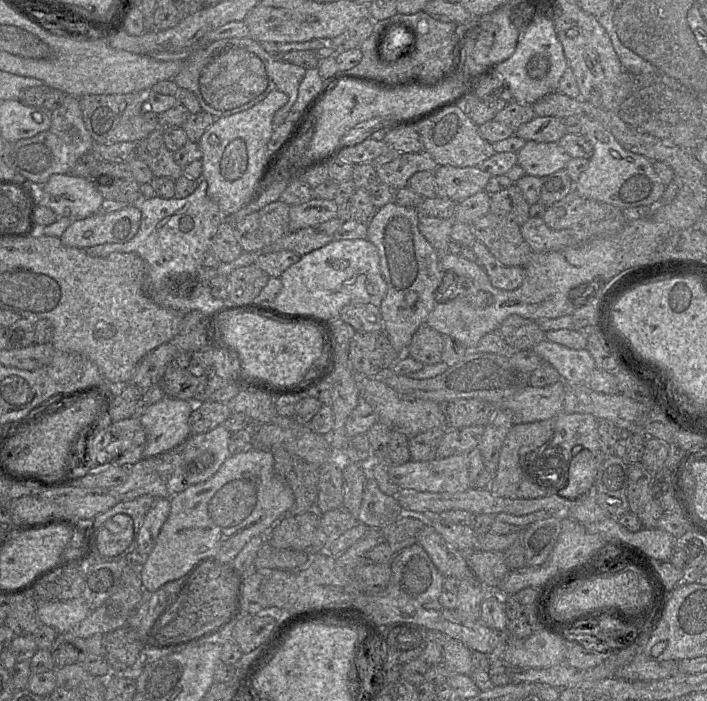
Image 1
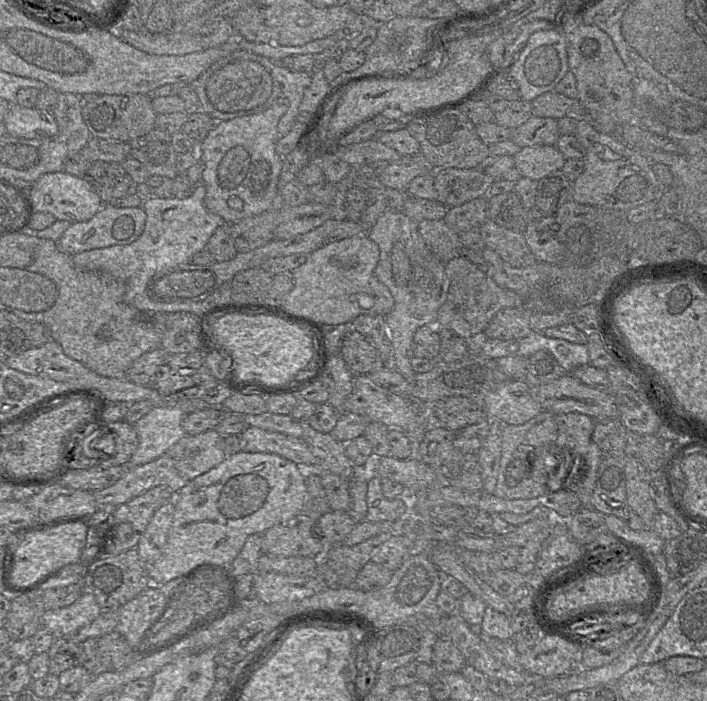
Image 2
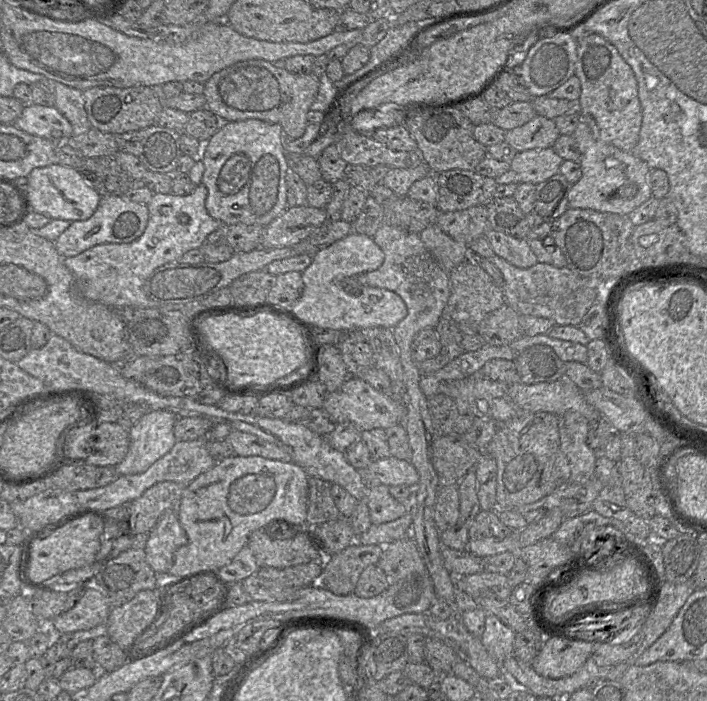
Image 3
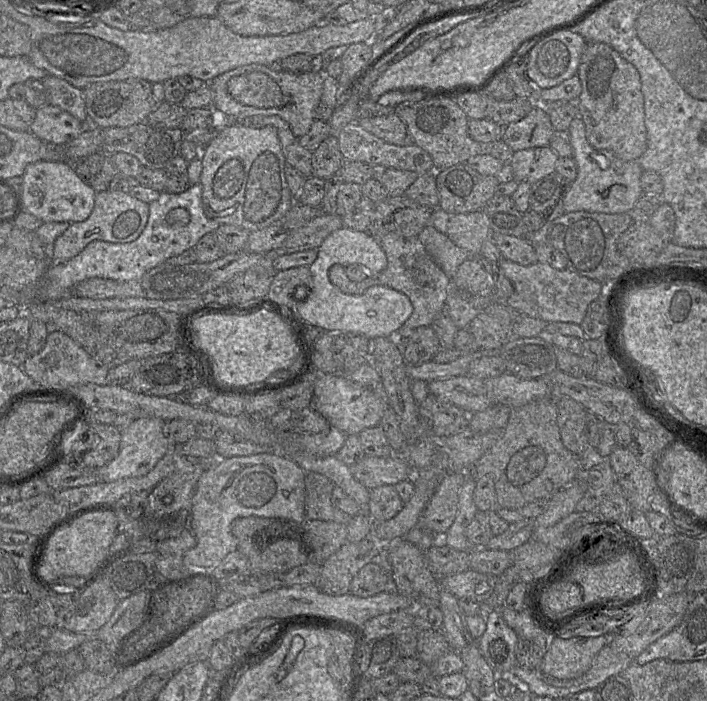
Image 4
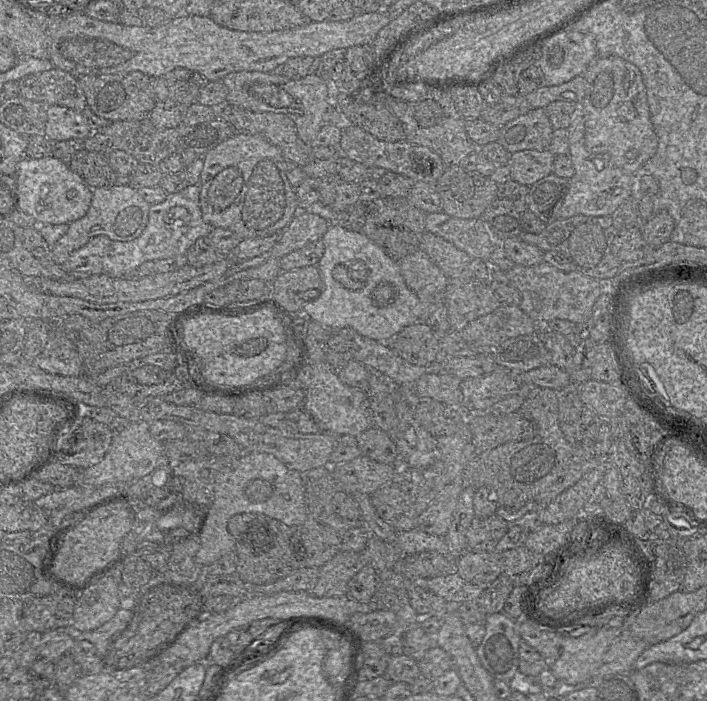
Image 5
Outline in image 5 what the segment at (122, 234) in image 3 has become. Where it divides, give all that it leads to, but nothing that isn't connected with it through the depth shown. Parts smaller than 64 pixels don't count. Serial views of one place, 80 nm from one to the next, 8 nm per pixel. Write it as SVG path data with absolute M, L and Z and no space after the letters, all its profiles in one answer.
M130 185L93 189L93 197L87 214L69 224L67 233L51 248L55 264L63 266L70 255L96 236L107 236L113 241L128 242L138 238L148 223L150 204Z

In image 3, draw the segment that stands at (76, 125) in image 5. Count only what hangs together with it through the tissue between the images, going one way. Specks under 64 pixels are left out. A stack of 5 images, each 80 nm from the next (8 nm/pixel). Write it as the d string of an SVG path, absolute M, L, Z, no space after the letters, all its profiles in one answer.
M25 106L13 124L26 133L55 142L69 142L72 136L71 123L56 107Z

